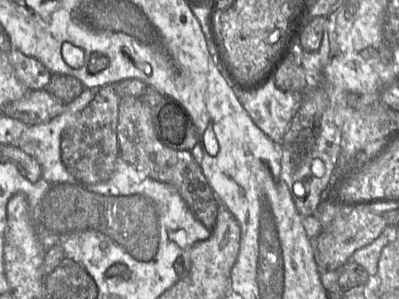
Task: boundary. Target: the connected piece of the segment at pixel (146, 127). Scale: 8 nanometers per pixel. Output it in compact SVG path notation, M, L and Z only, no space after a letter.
M121 98L117 125L119 155L139 173L176 188L193 215L213 230L219 206L222 205L205 178L201 165L190 151L177 151L161 144L152 119L152 109L139 98Z

